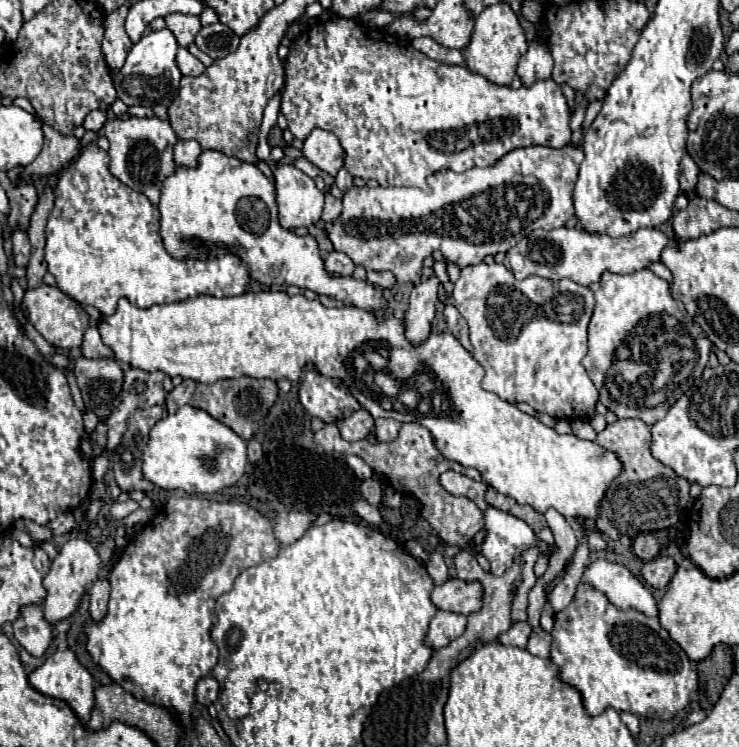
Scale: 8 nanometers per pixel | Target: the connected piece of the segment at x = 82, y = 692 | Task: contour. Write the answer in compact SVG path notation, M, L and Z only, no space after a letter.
M57 650L53 656L49 656L45 660L43 666L39 666L31 676L29 676L29 682L35 690L51 696L51 698L59 698L59 700L65 700L73 712L79 716L79 720L83 724L89 722L89 716L91 716L91 710L95 706L95 692L93 692L93 676L87 672L87 668L83 664L79 664L77 656L73 650Z

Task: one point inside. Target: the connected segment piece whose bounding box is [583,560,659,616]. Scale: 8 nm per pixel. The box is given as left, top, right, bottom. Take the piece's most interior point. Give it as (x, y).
(617, 583)

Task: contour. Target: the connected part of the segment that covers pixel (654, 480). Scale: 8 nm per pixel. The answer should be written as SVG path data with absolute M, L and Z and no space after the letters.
M637 418L617 420L599 432L595 442L605 450L611 450L623 466L621 474L609 484L601 500L601 512L595 520L599 532L609 540L619 540L621 536L635 538L641 532L675 526L681 512L689 506L689 482L651 456L649 426Z

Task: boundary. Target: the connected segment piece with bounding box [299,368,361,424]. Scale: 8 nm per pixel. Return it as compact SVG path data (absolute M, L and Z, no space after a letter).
M305 368L299 386L299 400L311 416L323 422L339 422L359 410L359 402L351 398L339 380L329 380L311 368Z

